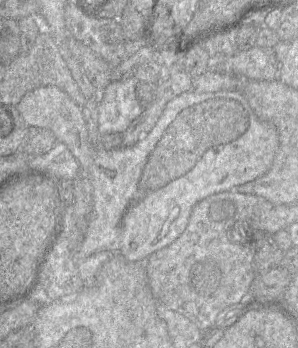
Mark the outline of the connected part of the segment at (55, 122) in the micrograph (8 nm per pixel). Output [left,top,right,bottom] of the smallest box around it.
[16,86,279,262]

